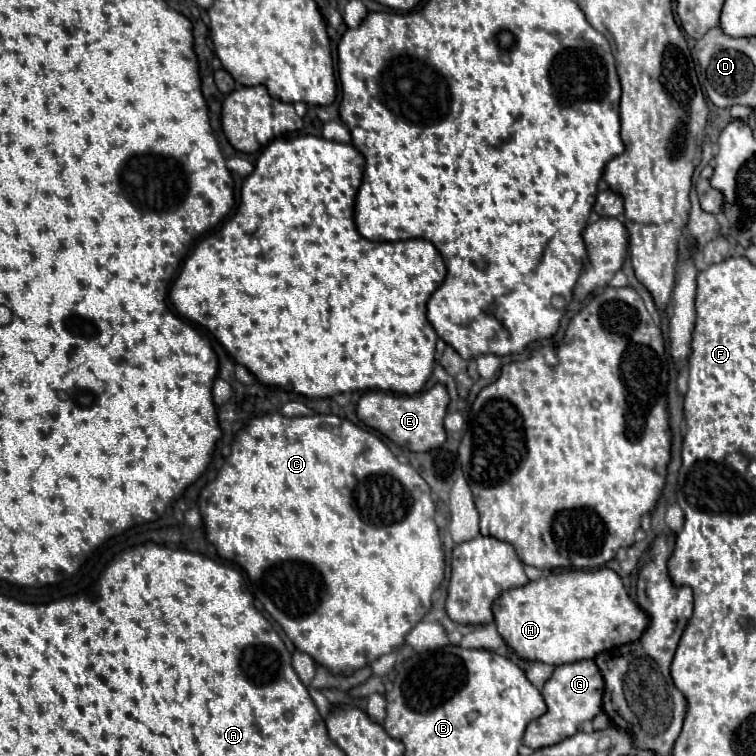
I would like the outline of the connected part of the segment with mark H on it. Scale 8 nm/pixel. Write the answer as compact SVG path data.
M612 569L594 571L564 571L550 573L524 587L514 587L502 593L494 603L494 621L504 641L516 651L520 659L542 661L550 665L564 665L582 659L594 659L598 653L626 643L634 643L648 627L648 613L626 593L622 579Z

